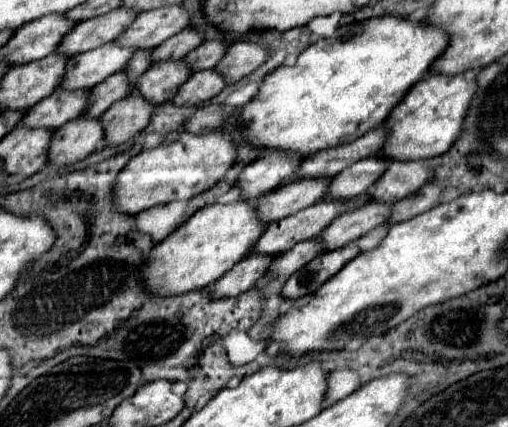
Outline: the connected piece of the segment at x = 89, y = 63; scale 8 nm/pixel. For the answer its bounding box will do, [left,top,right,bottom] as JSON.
[62,41,134,89]

